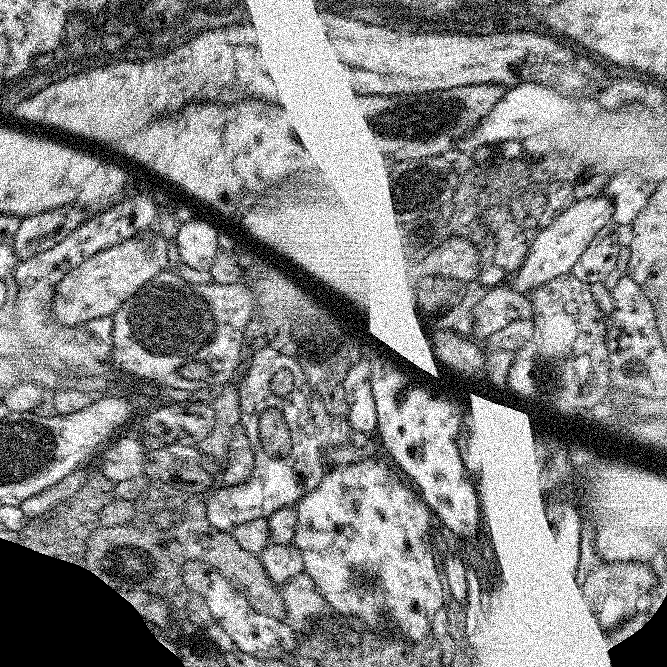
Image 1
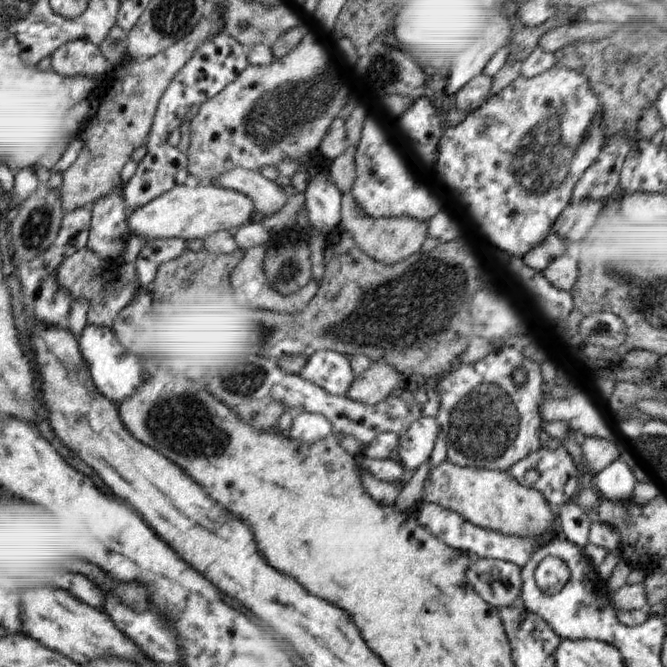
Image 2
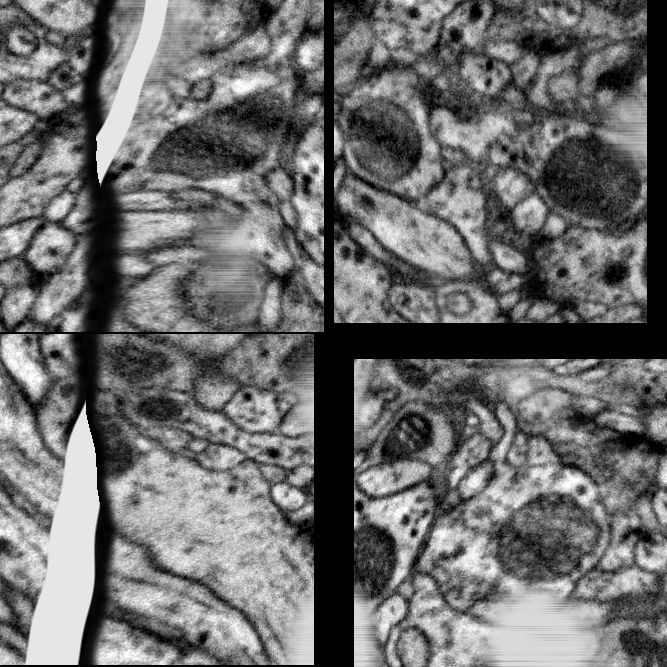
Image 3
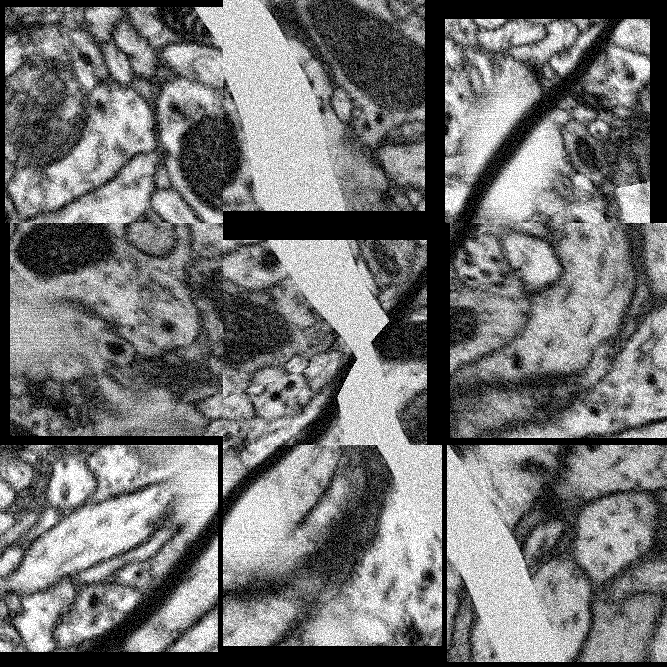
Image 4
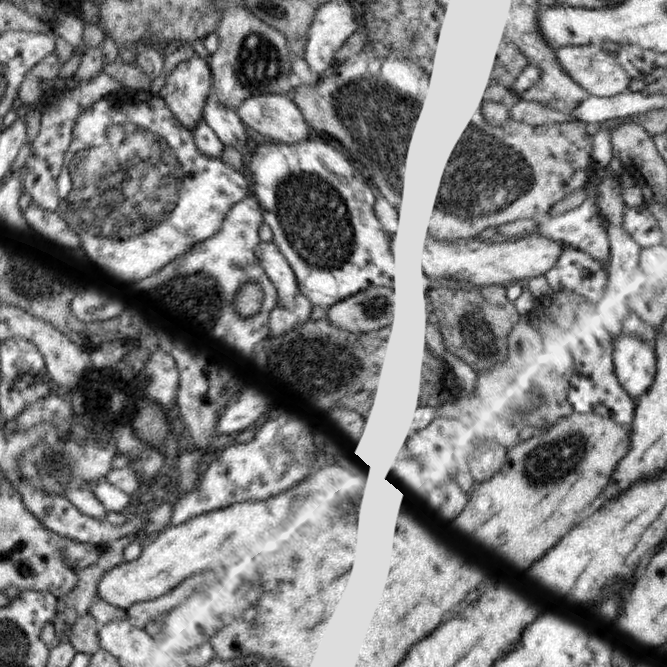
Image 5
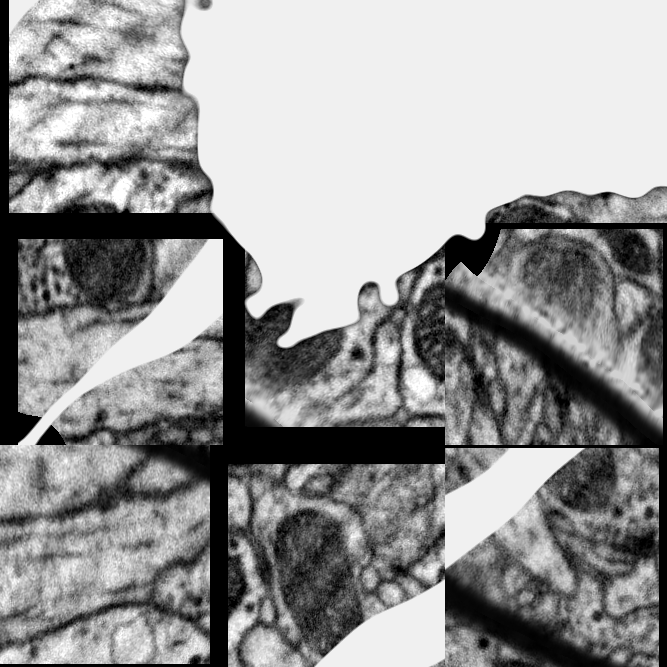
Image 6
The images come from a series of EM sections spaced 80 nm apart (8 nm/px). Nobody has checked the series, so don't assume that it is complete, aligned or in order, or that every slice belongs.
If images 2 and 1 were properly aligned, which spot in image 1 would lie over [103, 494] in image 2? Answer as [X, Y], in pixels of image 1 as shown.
[450, 22]

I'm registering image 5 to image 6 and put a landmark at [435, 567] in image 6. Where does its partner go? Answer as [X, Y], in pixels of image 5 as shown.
[541, 62]

